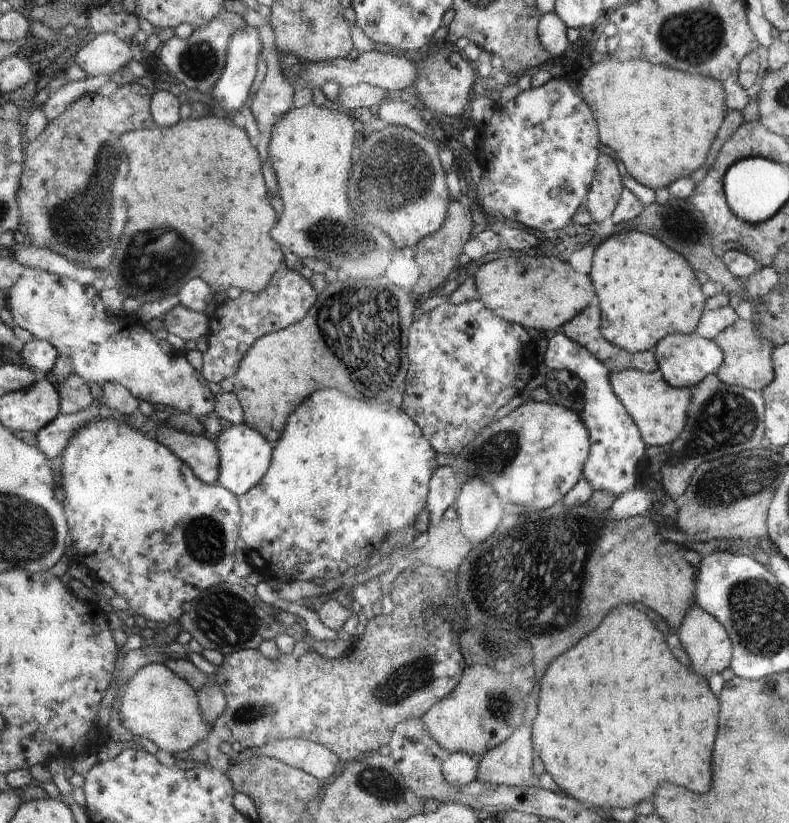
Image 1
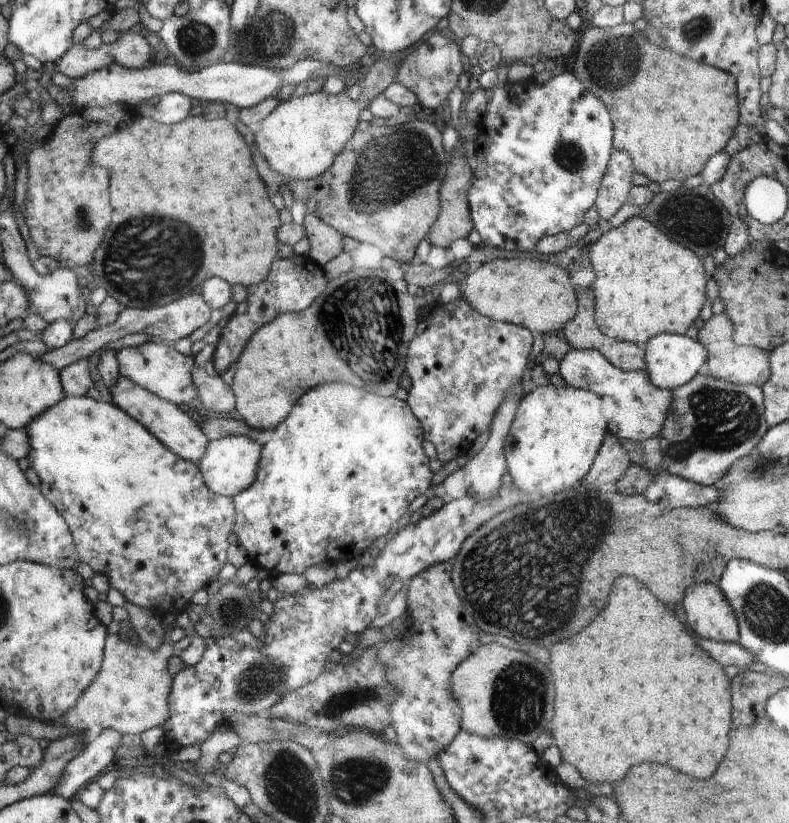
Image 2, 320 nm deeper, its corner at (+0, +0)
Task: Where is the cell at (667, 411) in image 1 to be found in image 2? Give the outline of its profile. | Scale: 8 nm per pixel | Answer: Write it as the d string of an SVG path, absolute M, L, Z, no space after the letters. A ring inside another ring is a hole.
M570 349L559 362L559 373L567 385L596 393L597 395L610 396L618 404L618 412L610 424L612 434L618 439L625 439L628 444L650 439L659 434L666 420L668 408L673 399L673 394L668 389L661 389L653 385L645 370L625 371L612 366L611 361L596 349Z

